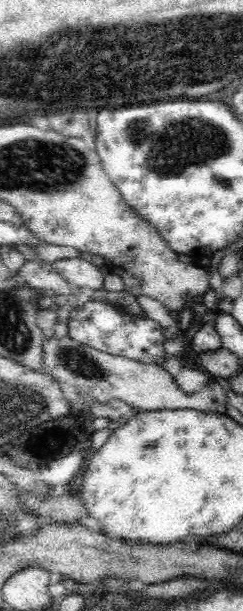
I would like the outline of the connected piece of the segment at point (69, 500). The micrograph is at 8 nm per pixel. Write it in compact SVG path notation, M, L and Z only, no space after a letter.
M20 493L20 499L38 517L52 517L54 521L64 521L64 523L74 523L78 519L80 511L84 511L80 493L76 493L76 495L64 493L62 497L54 495L46 501L40 501L40 499L36 499L34 495L28 495L28 493Z

